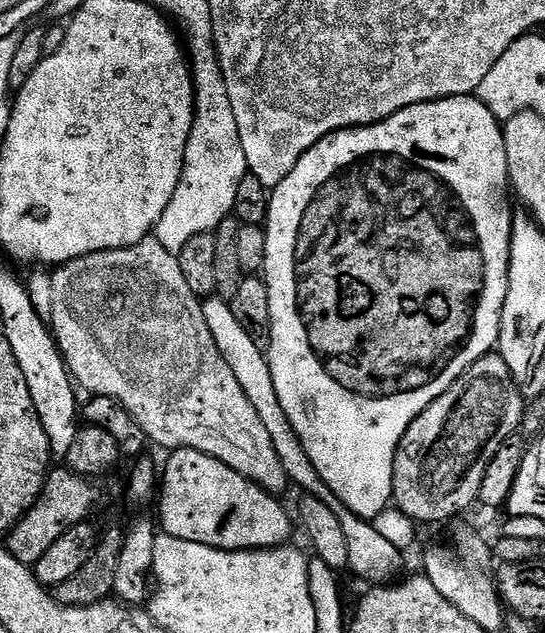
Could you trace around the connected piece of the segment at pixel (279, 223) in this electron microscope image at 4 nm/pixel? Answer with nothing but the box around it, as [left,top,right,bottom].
[262,95,513,521]

